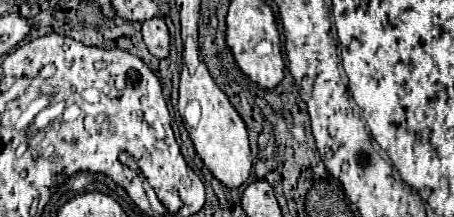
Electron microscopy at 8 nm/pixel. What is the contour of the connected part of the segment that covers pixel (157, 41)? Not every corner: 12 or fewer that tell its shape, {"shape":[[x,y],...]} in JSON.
{"shape":[[162,17],[142,23],[148,51],[168,57],[170,35]]}

